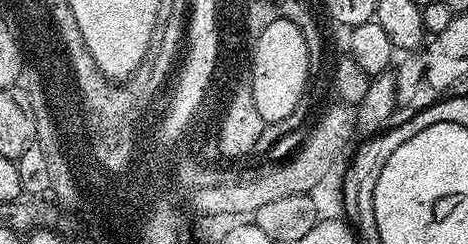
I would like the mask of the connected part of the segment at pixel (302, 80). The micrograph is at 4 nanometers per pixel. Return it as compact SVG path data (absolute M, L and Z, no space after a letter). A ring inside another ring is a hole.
M273 21L269 30L262 35L261 43L258 43L257 67L254 69L252 84L252 100L255 101L256 110L263 117L263 121L272 123L288 116L297 103L304 99L310 74L312 68L303 33L292 21Z

